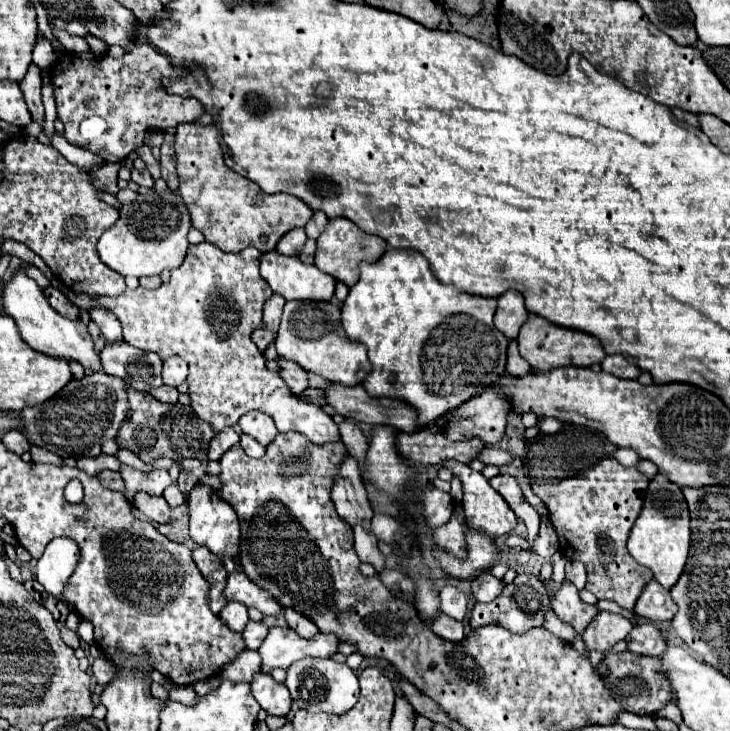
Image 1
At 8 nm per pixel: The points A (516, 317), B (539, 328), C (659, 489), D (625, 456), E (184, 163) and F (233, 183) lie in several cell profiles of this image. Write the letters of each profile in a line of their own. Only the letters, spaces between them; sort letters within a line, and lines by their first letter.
A
B
C
D
E F

